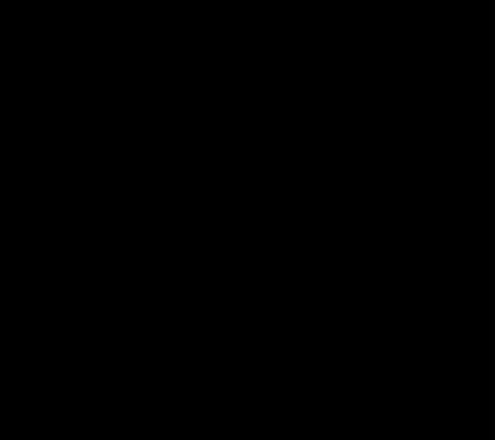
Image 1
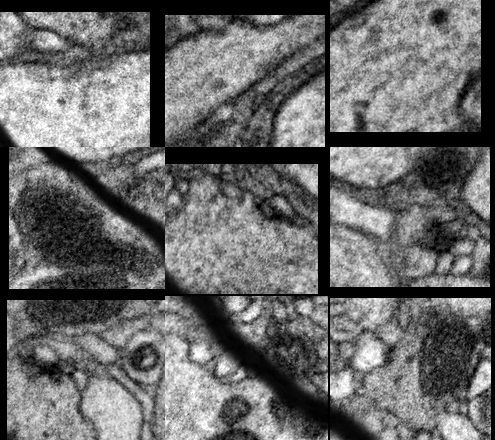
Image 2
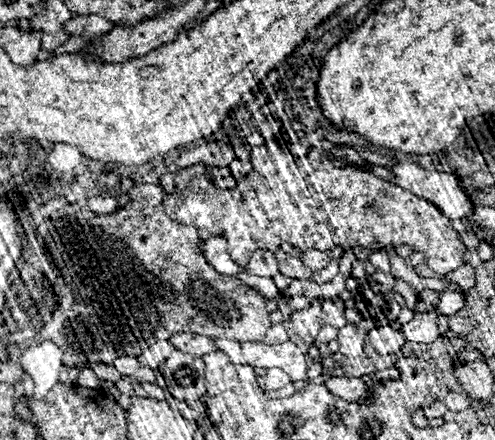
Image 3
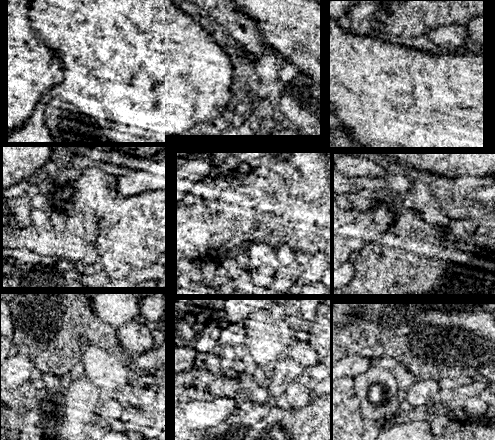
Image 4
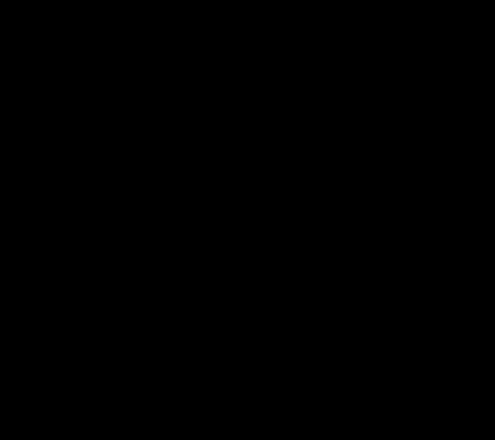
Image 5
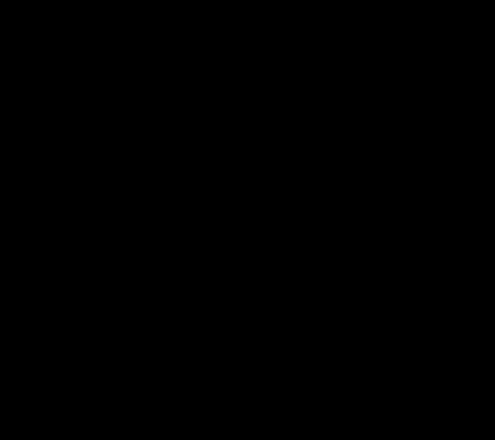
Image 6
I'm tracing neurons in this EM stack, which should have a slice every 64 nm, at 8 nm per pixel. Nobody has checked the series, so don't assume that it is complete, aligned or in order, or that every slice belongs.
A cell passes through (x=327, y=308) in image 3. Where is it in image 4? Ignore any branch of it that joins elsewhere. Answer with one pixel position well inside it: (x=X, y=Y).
(x=233, y=335)

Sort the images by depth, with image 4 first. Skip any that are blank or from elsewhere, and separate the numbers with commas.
4, 2, 3

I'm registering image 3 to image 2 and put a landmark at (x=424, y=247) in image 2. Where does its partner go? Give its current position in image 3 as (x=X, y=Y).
(x=486, y=208)

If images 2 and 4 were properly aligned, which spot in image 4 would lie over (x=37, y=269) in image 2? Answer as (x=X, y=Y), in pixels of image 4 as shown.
(x=491, y=322)

